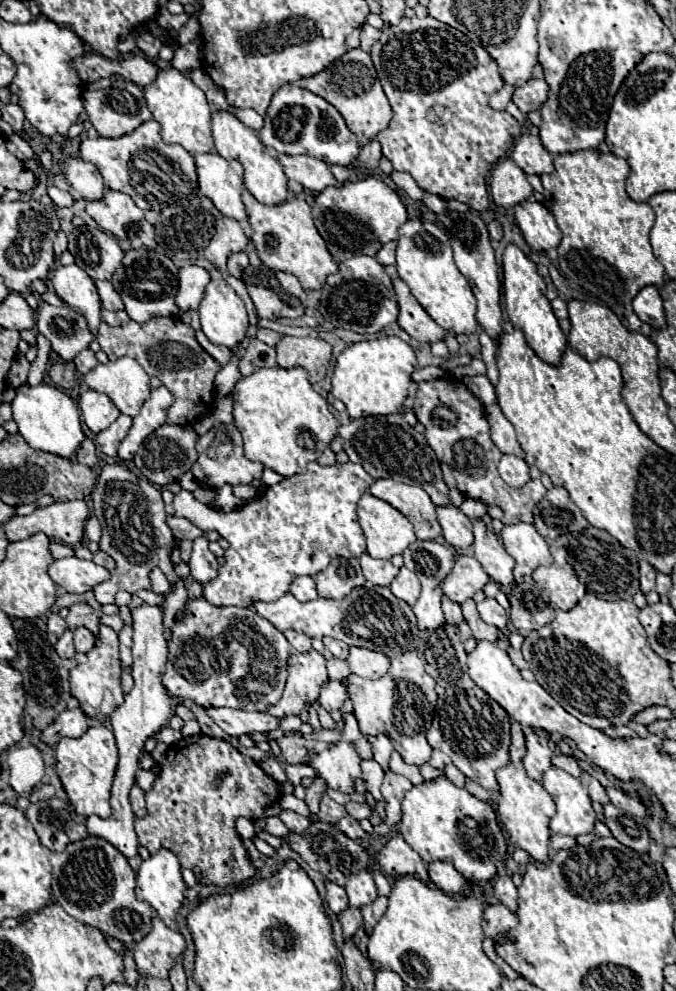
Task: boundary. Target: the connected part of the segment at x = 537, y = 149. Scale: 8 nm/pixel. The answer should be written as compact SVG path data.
M523 134L511 152L511 160L525 172L525 174L551 174L553 168L553 156L543 148L541 140L531 134Z

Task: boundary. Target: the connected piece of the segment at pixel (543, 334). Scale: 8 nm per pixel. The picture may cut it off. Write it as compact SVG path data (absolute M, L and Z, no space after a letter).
M509 244L503 254L503 290L505 290L505 310L511 324L525 334L527 344L543 362L553 366L559 364L567 348L567 338L559 328L553 308L545 296L545 282L537 274L537 266L515 244Z

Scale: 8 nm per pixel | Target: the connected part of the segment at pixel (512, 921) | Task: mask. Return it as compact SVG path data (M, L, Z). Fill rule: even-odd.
M503 904L487 906L485 916L483 916L483 932L491 940L501 940L505 932L517 926L517 916L507 910Z

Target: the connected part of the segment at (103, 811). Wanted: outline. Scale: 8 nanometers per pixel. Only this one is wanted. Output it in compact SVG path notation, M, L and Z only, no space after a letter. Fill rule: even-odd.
M95 724L91 726L81 738L61 738L61 742L55 748L55 758L63 766L61 770L61 782L63 788L75 806L77 814L83 816L111 816L111 782L117 768L117 750L115 750L115 736L109 728Z

